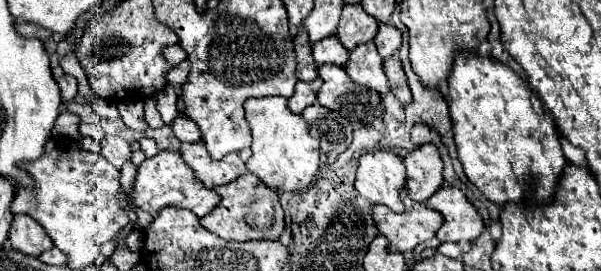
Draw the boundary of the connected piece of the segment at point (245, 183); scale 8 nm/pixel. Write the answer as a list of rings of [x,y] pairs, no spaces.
[[[244,173],[224,187],[216,187],[222,195],[222,203],[200,219],[202,227],[216,233],[226,241],[250,241],[250,239],[278,239],[284,229],[284,213],[278,201],[278,193],[264,187],[252,173]]]

